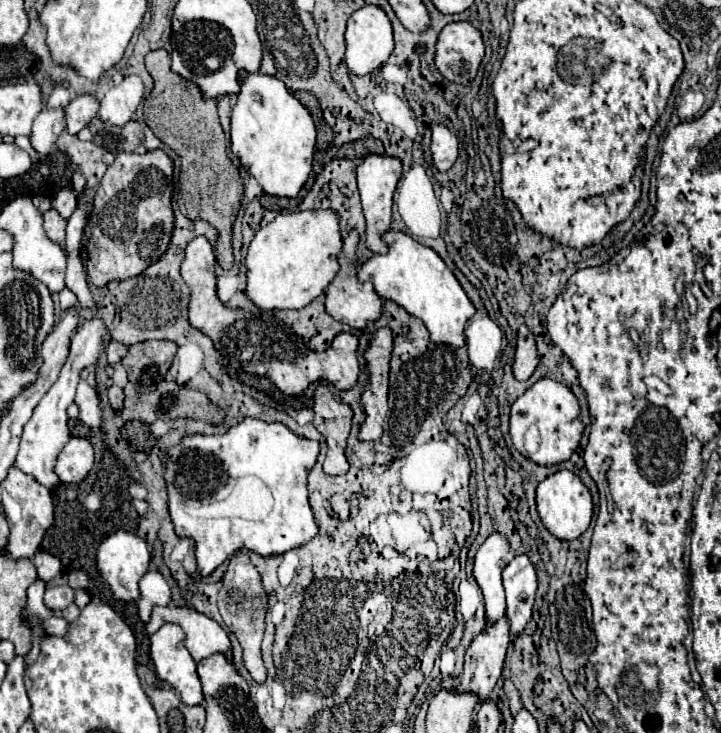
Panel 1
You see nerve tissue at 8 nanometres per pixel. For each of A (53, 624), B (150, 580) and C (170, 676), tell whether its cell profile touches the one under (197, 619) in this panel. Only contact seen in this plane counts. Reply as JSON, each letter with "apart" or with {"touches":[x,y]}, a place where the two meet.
{"A":"apart","B":{"touches":[152,609]},"C":{"touches":[182,641]}}

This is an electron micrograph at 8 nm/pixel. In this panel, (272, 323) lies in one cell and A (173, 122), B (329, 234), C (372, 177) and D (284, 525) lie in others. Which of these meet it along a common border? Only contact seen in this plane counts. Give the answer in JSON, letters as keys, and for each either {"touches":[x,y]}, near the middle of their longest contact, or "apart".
{"A":{"touches":[215,254]},"B":{"touches":[265,310]},"C":"apart","D":"apart"}

